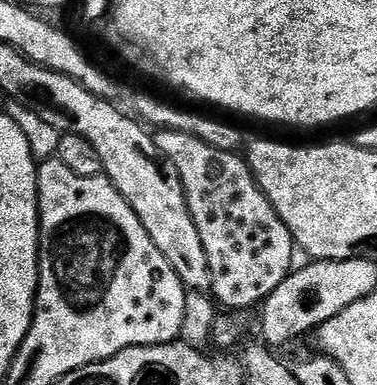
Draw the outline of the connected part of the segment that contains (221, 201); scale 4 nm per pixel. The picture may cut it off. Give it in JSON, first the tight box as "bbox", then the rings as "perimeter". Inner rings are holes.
{"bbox":[153,130,297,309],"perimeter":[[[156,130],[153,135],[156,145],[161,149],[161,153],[165,153],[165,157],[169,157],[169,161],[177,169],[177,173],[181,177],[181,183],[185,189],[185,195],[189,201],[189,207],[193,213],[193,219],[197,225],[197,231],[201,233],[202,244],[205,245],[205,251],[209,257],[209,265],[211,266],[211,288],[213,295],[220,304],[222,302],[227,309],[235,309],[231,307],[255,307],[258,308],[264,299],[270,297],[273,289],[277,289],[277,285],[281,285],[281,281],[285,281],[285,277],[291,274],[293,264],[296,262],[297,248],[295,246],[295,238],[289,233],[289,229],[285,225],[285,221],[281,221],[281,217],[273,209],[273,205],[269,201],[269,197],[265,197],[265,193],[260,189],[259,183],[255,179],[254,173],[247,166],[246,158],[242,154],[234,151],[226,151],[225,149],[217,149],[213,145],[209,145],[205,141],[201,141],[195,135],[189,133],[177,133],[176,131]]]}

